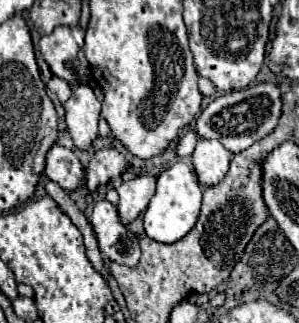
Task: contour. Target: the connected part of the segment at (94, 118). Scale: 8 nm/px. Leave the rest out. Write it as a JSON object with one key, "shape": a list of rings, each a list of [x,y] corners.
{"shape":[[[76,87],[72,89],[72,97],[64,103],[64,109],[68,133],[72,135],[74,145],[80,151],[88,151],[98,137],[100,101],[90,87]]]}

